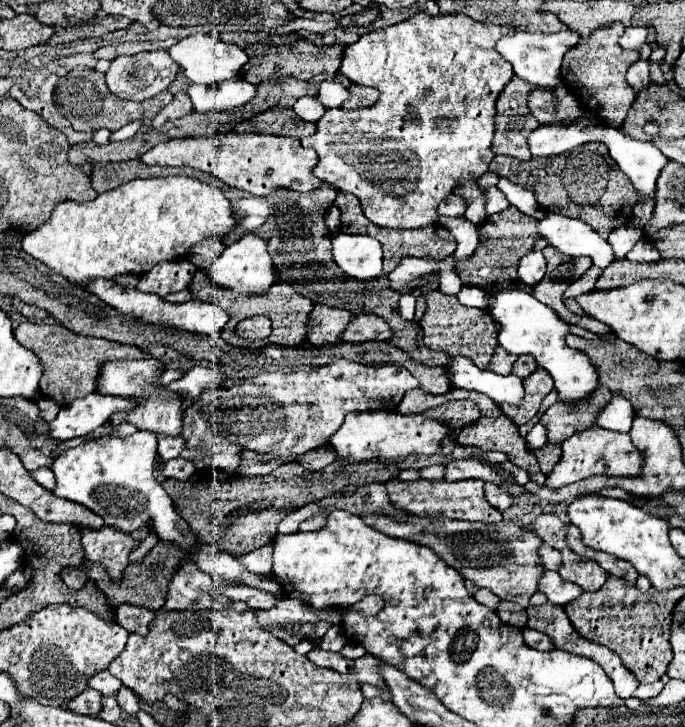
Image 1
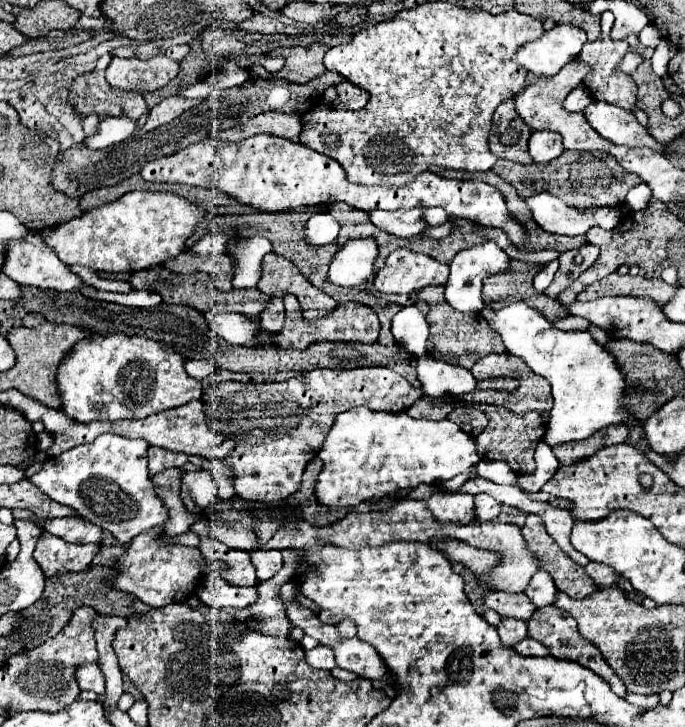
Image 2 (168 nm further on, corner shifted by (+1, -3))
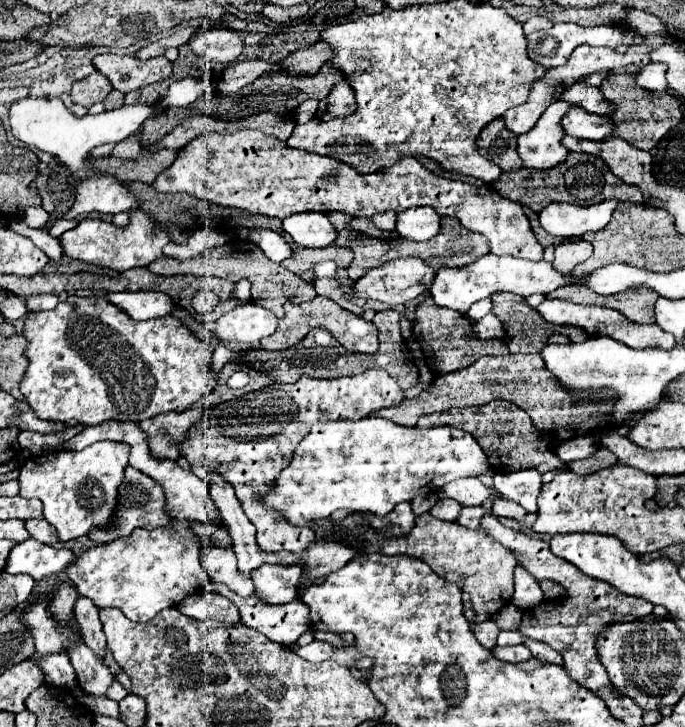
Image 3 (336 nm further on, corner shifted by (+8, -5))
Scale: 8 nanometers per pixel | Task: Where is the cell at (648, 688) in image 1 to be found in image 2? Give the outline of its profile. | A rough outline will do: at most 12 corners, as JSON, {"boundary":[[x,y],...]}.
{"boundary":[[626,695],[626,701],[650,709],[658,705],[658,695]]}

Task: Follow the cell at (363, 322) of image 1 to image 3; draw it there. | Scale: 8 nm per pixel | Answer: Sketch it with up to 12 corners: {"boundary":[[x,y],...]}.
{"boundary":[[333,299],[287,303],[267,351],[325,327],[351,353],[379,349],[377,327]]}

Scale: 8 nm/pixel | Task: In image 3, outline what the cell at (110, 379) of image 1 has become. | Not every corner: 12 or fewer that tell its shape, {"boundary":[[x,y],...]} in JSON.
{"boundary":[[107,299],[29,313],[21,393],[39,419],[185,411],[213,349]]}

